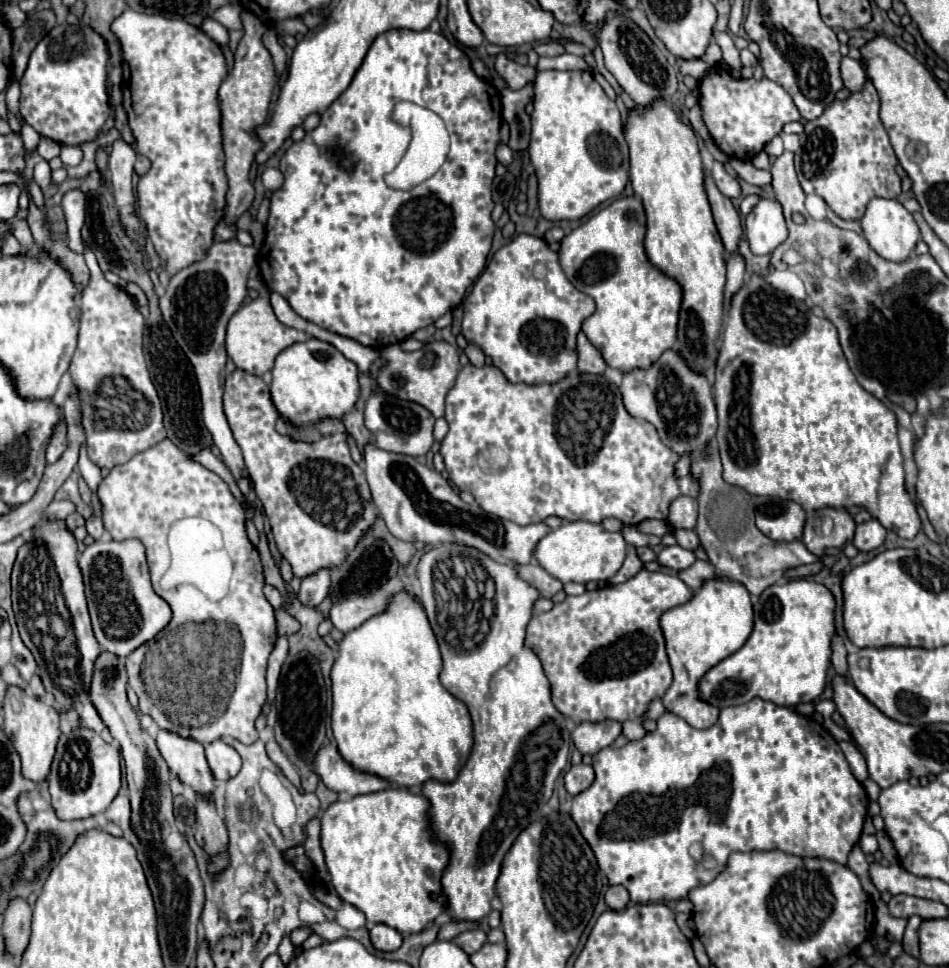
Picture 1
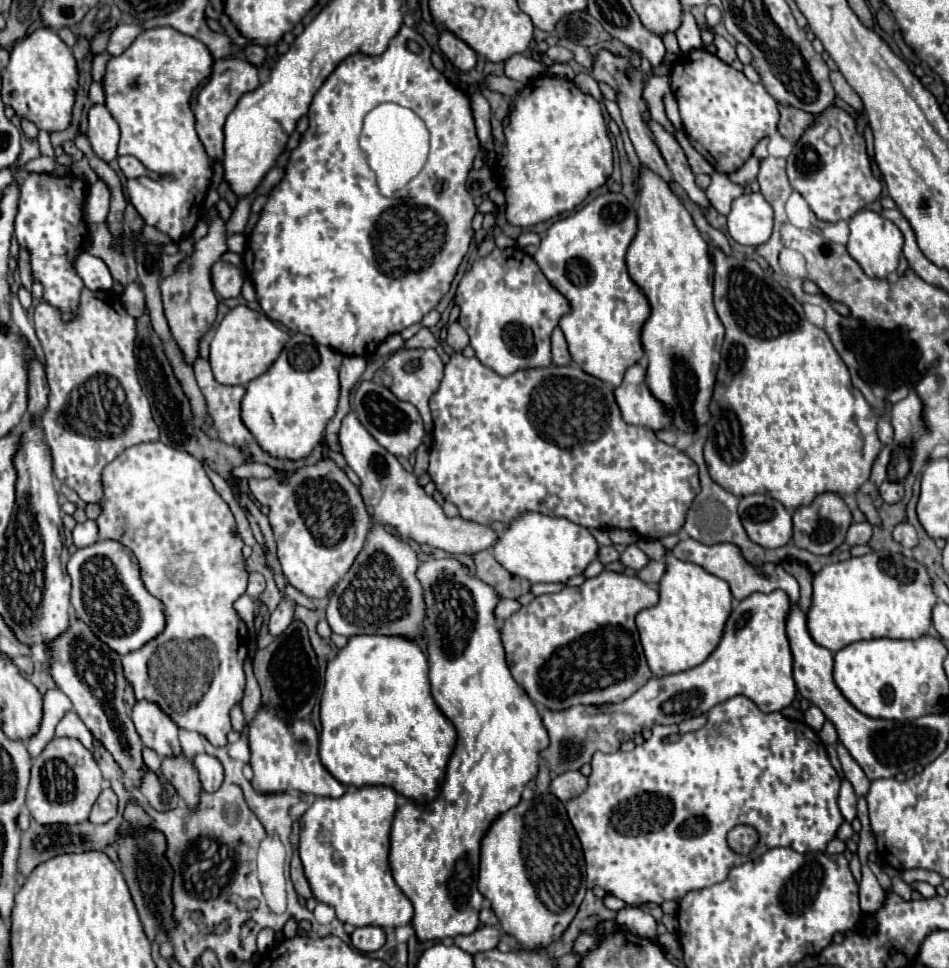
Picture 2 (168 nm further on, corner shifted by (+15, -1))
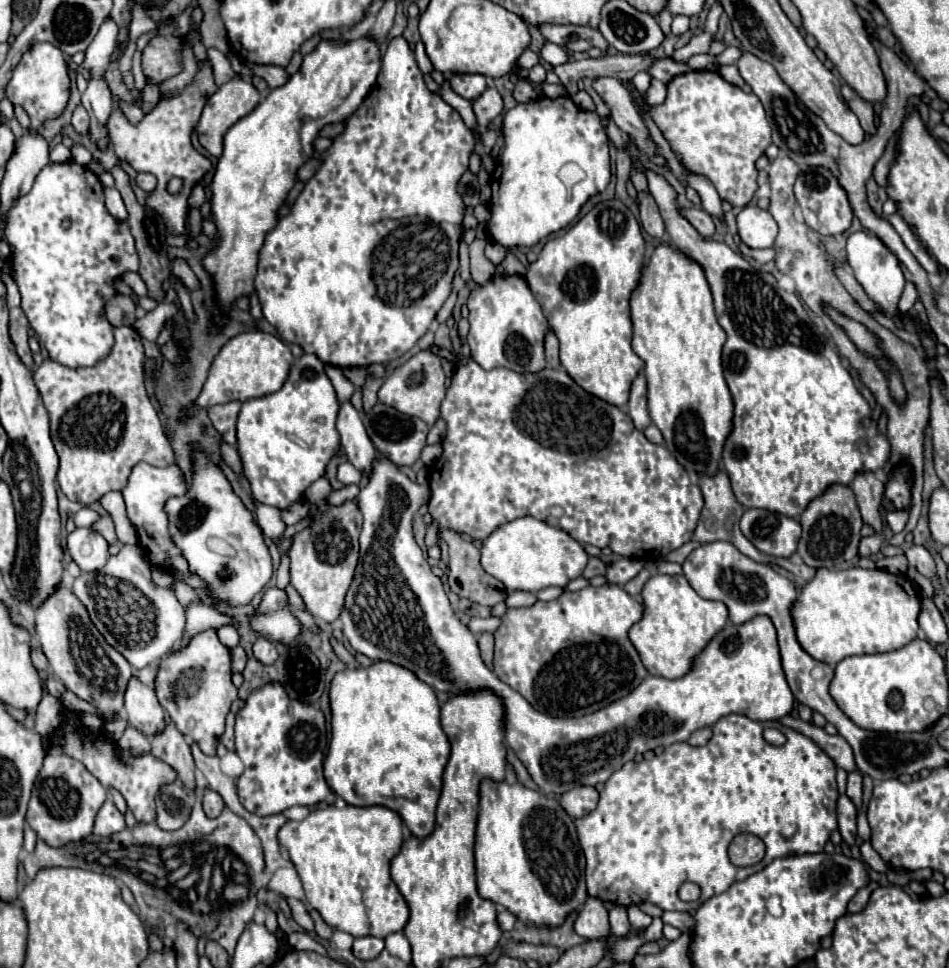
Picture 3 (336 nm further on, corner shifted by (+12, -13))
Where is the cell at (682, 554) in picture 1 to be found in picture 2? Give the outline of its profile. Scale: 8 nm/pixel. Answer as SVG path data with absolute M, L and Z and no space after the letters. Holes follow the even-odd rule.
M635 544L627 546L627 550L621 554L621 562L631 568L631 570L641 570L649 564L649 556L645 552L641 552Z

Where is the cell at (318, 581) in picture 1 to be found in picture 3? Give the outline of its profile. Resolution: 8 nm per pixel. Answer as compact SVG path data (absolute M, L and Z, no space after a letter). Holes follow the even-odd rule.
M256 640L254 646L252 646L252 654L258 662L270 666L278 660L278 650L276 646L272 646L272 642L264 642L264 640Z

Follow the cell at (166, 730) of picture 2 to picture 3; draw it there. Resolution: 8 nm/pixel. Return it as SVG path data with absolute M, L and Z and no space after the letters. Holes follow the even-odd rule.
M136 676L128 680L124 694L124 710L128 714L128 722L150 738L166 722L166 714L156 698L154 688L148 688Z

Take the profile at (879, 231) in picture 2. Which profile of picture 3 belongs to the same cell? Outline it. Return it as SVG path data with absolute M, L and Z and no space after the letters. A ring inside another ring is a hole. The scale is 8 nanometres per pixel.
M870 232L850 234L848 244L846 244L846 252L848 252L848 264L850 264L852 272L854 272L854 278L864 288L868 298L880 308L882 314L894 318L900 294L904 290L904 284L906 284L906 280L902 276L902 270L900 270L900 266L896 262L896 256L880 242L880 238L876 238Z

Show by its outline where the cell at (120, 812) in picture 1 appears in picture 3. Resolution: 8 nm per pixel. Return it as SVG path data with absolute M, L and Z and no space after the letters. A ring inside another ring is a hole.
M106 800L104 806L100 808L98 816L96 816L96 824L94 824L94 834L116 834L120 830L124 830L124 816L118 812L118 808L114 806L112 800Z

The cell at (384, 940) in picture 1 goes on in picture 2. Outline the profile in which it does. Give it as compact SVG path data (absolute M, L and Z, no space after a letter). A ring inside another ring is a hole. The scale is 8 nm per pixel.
M377 926L355 928L355 932L351 934L351 942L361 952L375 952L385 944L385 932Z

